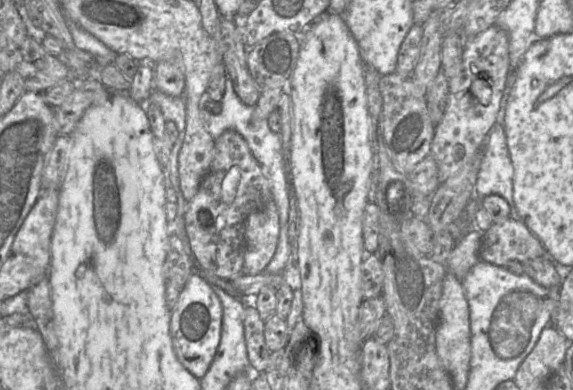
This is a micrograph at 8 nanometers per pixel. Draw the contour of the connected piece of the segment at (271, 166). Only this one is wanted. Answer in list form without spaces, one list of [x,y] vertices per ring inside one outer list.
[[[229,77],[226,79],[225,93],[221,100],[221,112],[214,115],[204,107],[205,103],[211,100],[207,91],[203,94],[200,103],[200,118],[205,130],[214,138],[219,138],[226,130],[234,130],[239,133],[247,142],[250,152],[260,165],[265,178],[268,180],[269,188],[272,192],[273,200],[278,209],[279,215],[279,240],[274,257],[268,264],[265,272],[269,274],[279,274],[284,270],[290,255],[288,242],[288,219],[289,219],[289,197],[288,181],[285,174],[285,164],[283,151],[281,149],[280,133],[274,133],[268,126],[267,119],[253,117],[255,106],[245,105],[234,91],[233,83]]]

